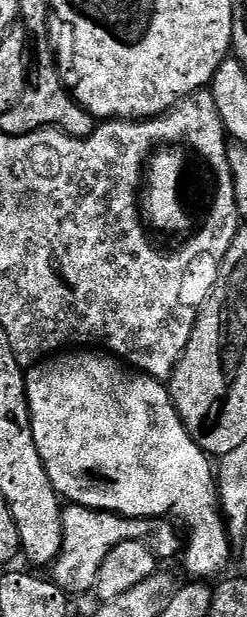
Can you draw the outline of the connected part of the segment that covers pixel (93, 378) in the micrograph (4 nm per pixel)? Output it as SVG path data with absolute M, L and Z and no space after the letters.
M75 349L70 353L60 353L48 358L42 363L36 363L25 375L27 381L27 404L31 410L31 428L35 444L39 450L41 461L49 473L49 481L59 492L64 500L72 499L72 504L83 509L93 511L109 511L117 515L122 515L125 519L158 519L171 514L179 519L187 519L191 526L191 544L186 544L187 551L187 571L199 581L211 581L214 575L222 576L227 566L231 563L231 543L229 537L228 524L221 514L221 499L217 494L217 479L211 476L211 463L206 451L200 449L193 441L193 437L185 429L181 421L175 402L171 399L170 390L160 380L154 379L152 375L145 375L138 369L132 369L123 360L115 358L110 353L96 353L91 349Z

